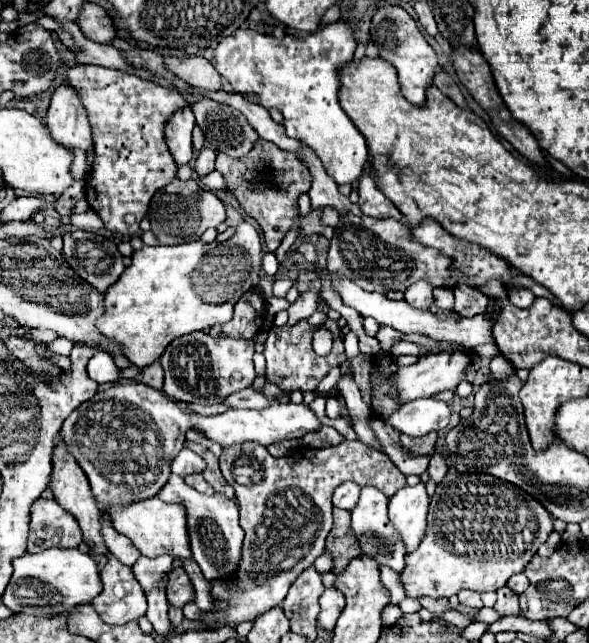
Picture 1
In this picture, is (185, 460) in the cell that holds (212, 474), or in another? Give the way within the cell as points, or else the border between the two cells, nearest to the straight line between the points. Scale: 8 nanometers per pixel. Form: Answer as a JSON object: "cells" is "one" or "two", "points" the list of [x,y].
{"cells":"two","points":[[186,445],[206,462],[206,468],[202,471],[202,474]]}

